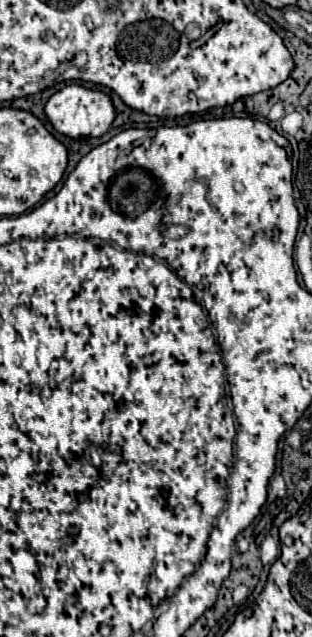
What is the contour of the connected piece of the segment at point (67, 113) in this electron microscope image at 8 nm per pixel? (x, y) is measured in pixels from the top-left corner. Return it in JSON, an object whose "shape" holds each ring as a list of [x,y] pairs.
{"shape":[[[69,84],[49,98],[49,102],[45,104],[45,114],[47,114],[49,122],[53,124],[53,128],[65,136],[99,138],[113,124],[115,106],[113,106],[111,96],[101,92],[101,90],[91,90],[91,88],[85,88],[81,84]]]}

